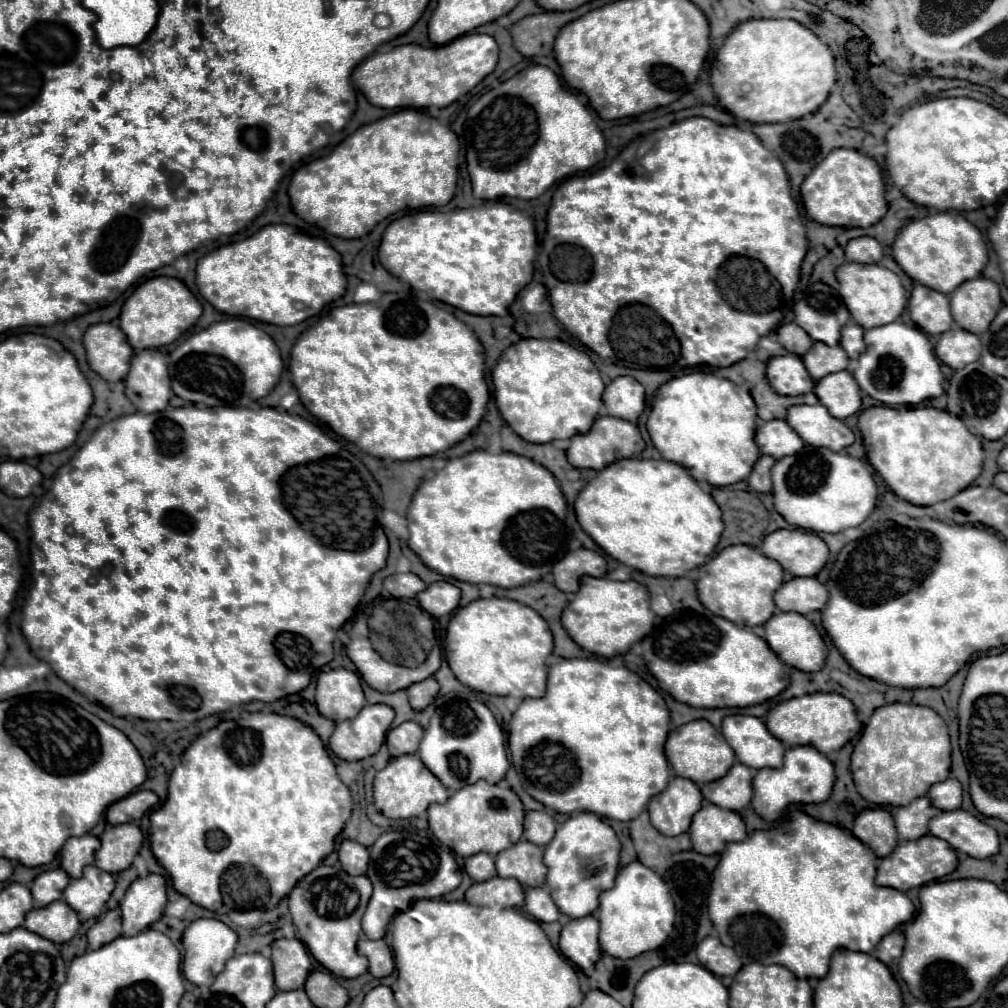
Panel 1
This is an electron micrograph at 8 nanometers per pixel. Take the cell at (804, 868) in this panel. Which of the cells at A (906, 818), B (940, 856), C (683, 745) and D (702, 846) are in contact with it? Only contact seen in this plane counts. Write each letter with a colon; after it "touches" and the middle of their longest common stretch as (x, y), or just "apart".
A: apart
B: touches (885, 886)
C: apart
D: touches (734, 841)

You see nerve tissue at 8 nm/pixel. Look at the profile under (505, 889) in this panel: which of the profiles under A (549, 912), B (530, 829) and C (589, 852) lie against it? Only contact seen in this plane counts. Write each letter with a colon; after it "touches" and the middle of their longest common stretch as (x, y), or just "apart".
A: touches (524, 898)
B: apart
C: apart

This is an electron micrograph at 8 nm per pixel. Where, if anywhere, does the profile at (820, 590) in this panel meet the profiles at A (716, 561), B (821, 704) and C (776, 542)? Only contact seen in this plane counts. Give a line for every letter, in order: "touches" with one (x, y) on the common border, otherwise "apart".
A: touches (773, 596)
B: apart
C: touches (804, 576)

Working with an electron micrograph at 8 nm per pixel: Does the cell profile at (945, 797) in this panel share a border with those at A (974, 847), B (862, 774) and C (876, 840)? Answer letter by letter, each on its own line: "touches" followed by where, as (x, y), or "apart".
A: touches (951, 810)
B: touches (936, 783)
C: apart

